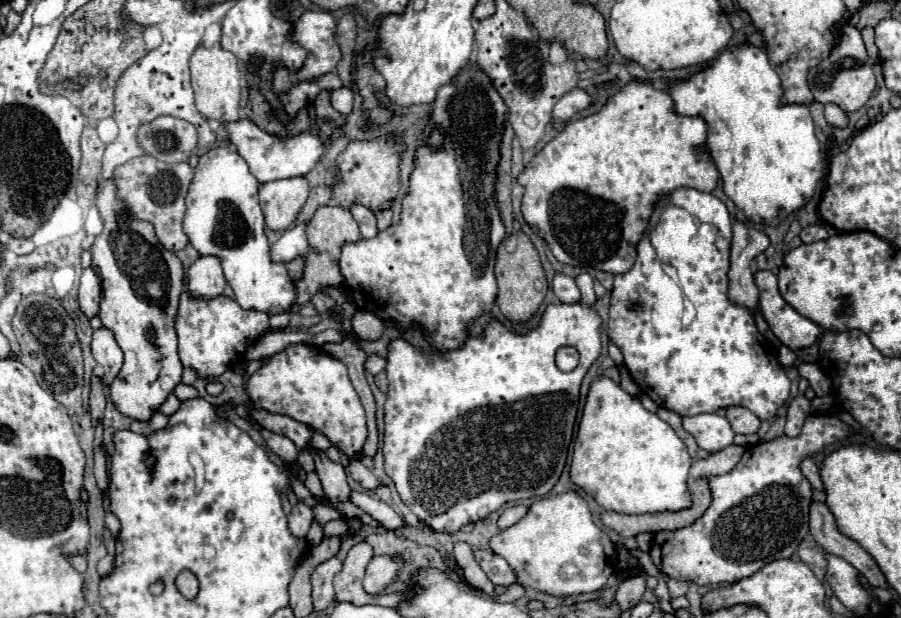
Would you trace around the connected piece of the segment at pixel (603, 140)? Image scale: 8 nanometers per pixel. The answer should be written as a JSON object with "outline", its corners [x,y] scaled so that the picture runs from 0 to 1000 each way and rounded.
{"outline":[[[699,131],[679,154],[664,183],[633,196],[606,238],[593,251],[577,293],[582,293],[579,351],[599,380],[615,416],[639,432],[657,432],[675,442],[695,442],[706,419],[706,396],[713,387],[728,328],[755,303],[792,309],[797,273],[784,241],[786,202],[779,189],[761,189],[748,180],[746,157],[724,138]]]}

